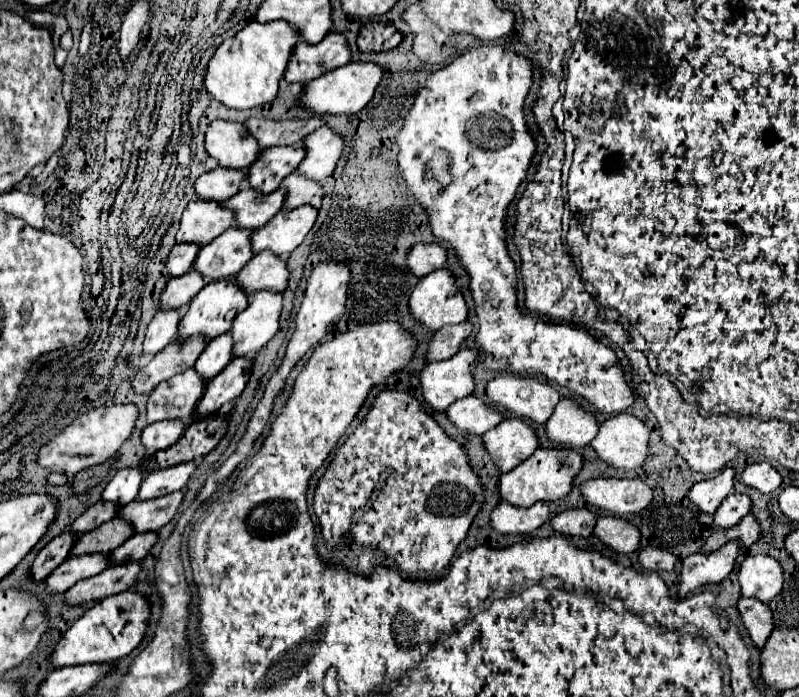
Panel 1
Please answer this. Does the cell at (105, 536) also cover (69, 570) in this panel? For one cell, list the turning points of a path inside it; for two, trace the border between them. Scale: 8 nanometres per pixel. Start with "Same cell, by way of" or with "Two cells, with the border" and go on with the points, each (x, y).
Two cells, with the border (70, 555), (82, 556), (87, 554), (94, 554), (97, 552), (107, 553), (110, 555)

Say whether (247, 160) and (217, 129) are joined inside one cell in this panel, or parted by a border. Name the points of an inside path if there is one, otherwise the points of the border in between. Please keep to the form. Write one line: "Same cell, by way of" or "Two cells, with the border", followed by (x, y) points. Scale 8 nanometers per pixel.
Same cell, by way of (230, 148)

